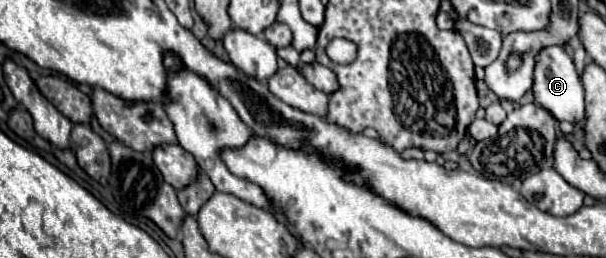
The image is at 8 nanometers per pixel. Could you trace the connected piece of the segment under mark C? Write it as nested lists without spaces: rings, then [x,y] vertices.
[[[551,45],[549,49],[541,49],[535,61],[533,73],[533,97],[543,109],[547,109],[557,121],[571,121],[581,123],[585,119],[585,101],[583,101],[583,85],[575,71],[573,57],[559,45]]]

